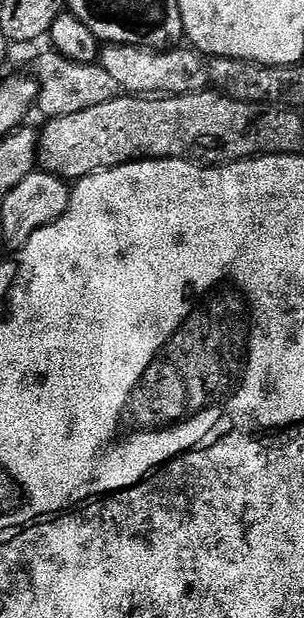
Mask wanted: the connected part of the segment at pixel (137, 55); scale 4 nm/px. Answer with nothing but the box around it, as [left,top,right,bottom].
[98,43,210,97]

